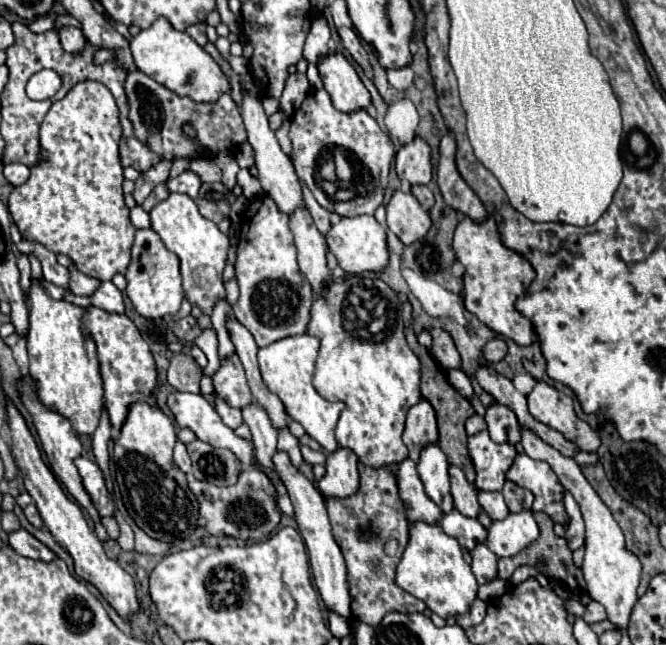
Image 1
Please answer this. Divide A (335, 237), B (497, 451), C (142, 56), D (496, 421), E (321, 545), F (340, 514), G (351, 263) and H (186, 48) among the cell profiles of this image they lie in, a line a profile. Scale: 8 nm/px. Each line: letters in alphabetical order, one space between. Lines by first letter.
A G
B
C H
D
E
F

